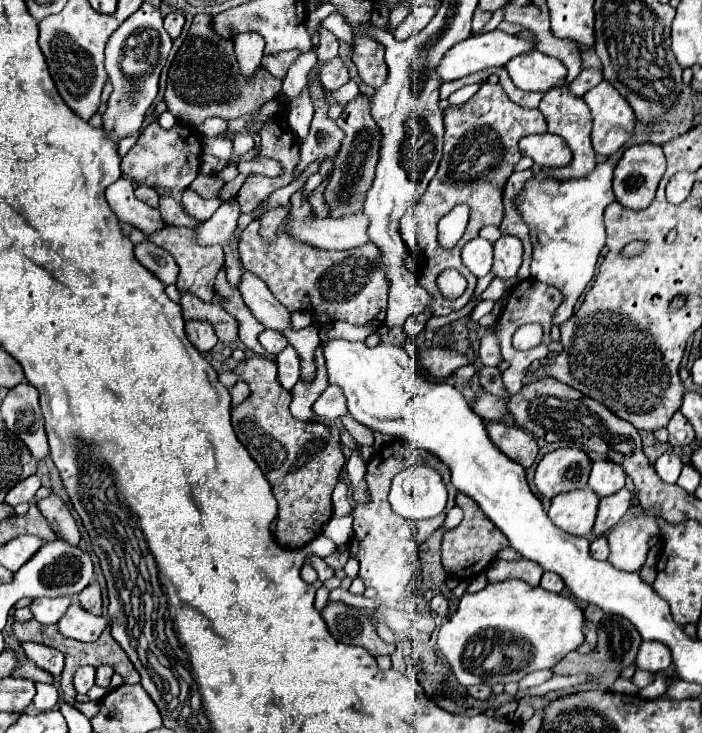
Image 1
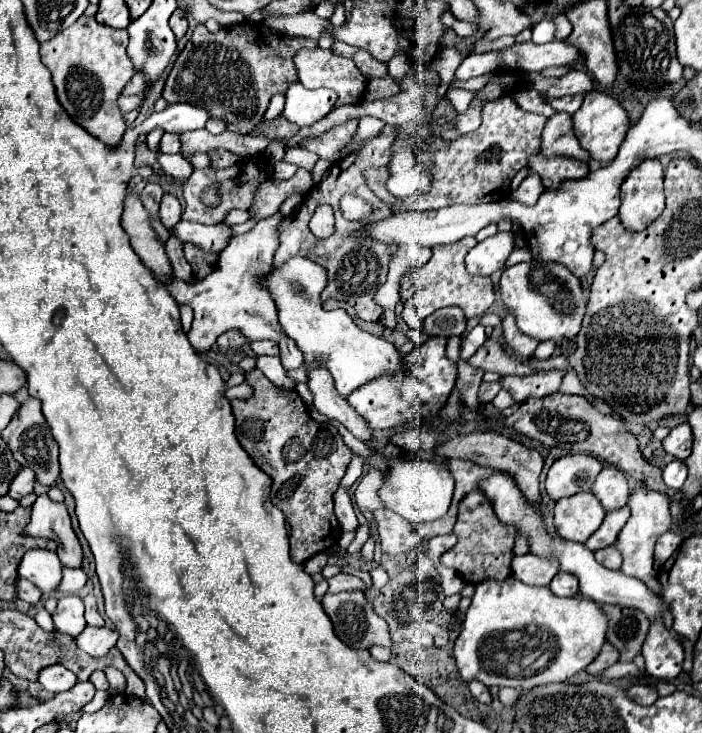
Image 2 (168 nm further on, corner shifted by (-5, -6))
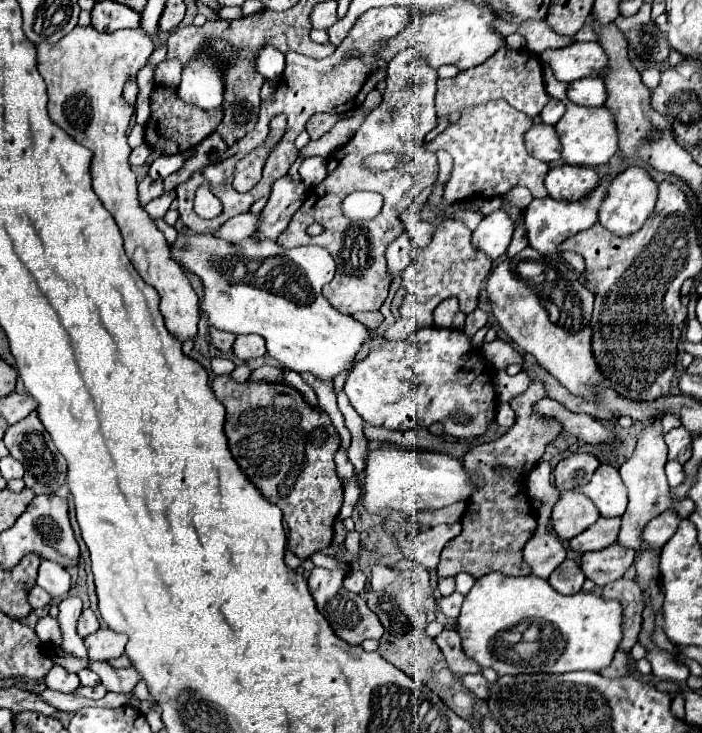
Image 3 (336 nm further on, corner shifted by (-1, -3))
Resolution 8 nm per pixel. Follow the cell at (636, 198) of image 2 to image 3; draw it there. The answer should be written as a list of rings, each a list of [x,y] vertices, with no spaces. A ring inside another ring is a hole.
[[[629,167],[611,181],[611,185],[607,189],[607,195],[605,195],[605,199],[601,203],[601,209],[599,209],[599,223],[607,231],[611,231],[619,237],[625,237],[625,235],[635,233],[643,227],[647,215],[655,207],[655,201],[657,201],[657,183],[649,177],[649,173],[645,169]]]

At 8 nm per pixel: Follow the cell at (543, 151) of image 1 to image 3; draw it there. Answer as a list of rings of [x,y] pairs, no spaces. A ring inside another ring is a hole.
[[[561,165],[549,169],[545,187],[553,199],[561,201],[581,201],[599,185],[599,175],[591,167]]]

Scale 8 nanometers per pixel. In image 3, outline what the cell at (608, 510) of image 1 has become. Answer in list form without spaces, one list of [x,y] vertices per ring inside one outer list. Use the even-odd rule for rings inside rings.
[[[599,517],[585,533],[575,535],[569,541],[569,547],[573,551],[577,551],[577,553],[601,551],[601,549],[605,549],[605,547],[615,543],[617,533],[619,533],[619,523],[621,523],[619,517],[611,517],[611,519]]]

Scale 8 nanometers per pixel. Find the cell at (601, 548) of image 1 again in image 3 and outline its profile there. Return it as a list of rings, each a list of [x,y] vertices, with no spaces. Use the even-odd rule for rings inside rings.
[[[611,545],[603,551],[585,553],[581,559],[581,571],[587,579],[591,579],[595,585],[603,587],[611,581],[617,581],[623,577],[623,573],[631,567],[635,559],[635,551],[621,545]]]

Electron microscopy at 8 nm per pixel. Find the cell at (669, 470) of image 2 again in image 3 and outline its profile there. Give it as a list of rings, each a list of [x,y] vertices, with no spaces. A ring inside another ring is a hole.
[[[667,461],[667,479],[669,479],[669,485],[671,487],[679,487],[683,481],[685,481],[685,471],[683,471],[683,465],[677,463],[677,461]]]

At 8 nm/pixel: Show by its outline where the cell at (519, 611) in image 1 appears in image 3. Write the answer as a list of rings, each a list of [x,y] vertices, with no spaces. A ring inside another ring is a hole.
[[[487,573],[475,581],[469,595],[465,595],[461,615],[457,619],[457,631],[467,657],[479,667],[491,667],[497,675],[521,675],[521,673],[567,673],[567,671],[601,671],[611,665],[615,651],[623,637],[623,607],[615,599],[603,599],[595,593],[561,595],[545,579],[535,575],[509,577],[503,573]],[[537,629],[539,635],[531,637],[527,631]]]

